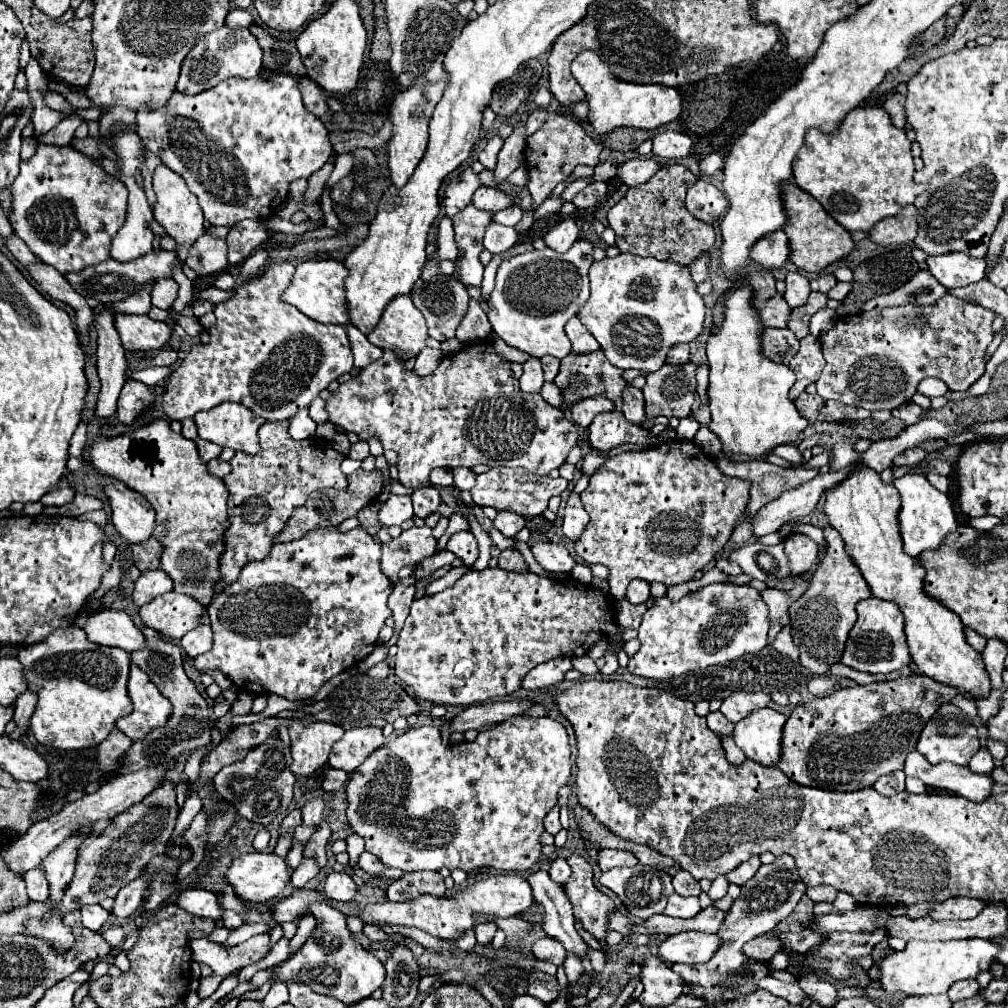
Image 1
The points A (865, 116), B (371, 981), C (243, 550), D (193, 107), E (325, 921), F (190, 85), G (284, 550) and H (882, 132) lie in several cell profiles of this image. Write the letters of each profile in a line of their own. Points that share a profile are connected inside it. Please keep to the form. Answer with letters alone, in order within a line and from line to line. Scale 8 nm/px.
A H
B E
C
D
F
G

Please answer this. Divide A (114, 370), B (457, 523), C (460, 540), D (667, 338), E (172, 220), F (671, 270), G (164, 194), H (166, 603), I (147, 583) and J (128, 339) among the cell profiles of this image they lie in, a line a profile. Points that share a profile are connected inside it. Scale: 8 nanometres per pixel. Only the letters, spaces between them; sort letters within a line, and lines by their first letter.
A
B
C
D F
E G
H
I
J

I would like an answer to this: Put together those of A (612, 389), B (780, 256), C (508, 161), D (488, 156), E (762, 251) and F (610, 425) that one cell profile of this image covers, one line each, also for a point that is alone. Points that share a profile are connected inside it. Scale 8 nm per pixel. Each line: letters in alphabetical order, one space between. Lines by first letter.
A
B E
C
D
F

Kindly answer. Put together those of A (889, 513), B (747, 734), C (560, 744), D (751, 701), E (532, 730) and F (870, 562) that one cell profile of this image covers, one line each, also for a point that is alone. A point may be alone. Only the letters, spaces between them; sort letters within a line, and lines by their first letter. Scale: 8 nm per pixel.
A F
B
C E
D

